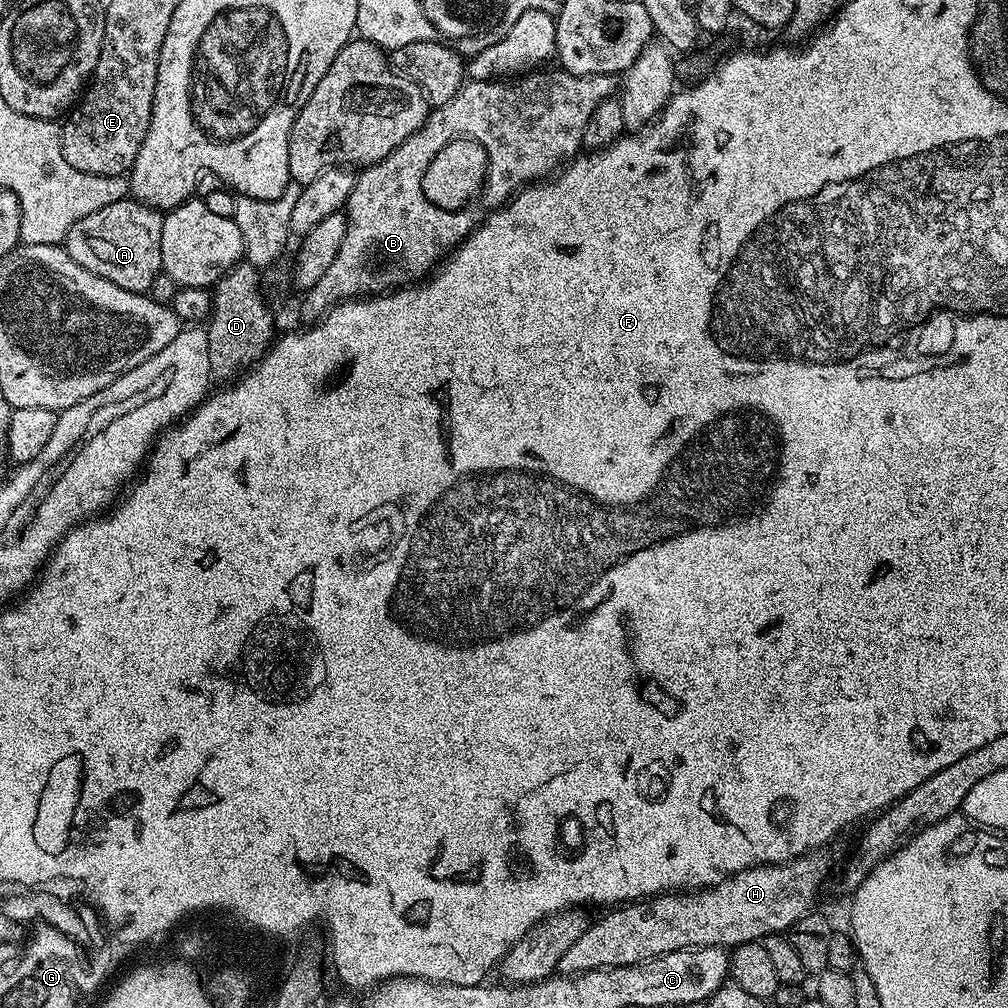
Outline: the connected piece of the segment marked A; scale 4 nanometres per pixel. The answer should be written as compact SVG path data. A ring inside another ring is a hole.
M135 198L110 202L110 206L78 218L78 222L63 233L62 247L78 266L90 270L90 274L106 278L106 282L114 282L114 286L122 286L122 290L147 293L155 276L162 271L161 219L157 209Z

